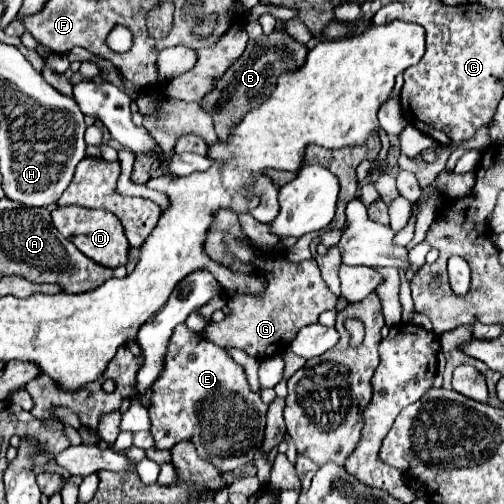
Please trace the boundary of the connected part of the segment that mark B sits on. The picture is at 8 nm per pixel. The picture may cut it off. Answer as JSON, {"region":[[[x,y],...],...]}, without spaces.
{"region":[[[274,30],[268,36],[264,34],[256,40],[248,40],[242,56],[224,72],[222,78],[214,82],[214,90],[208,92],[200,102],[202,108],[214,120],[214,130],[218,140],[228,140],[232,128],[246,116],[248,108],[260,106],[264,100],[268,100],[268,96],[272,94],[272,88],[276,88],[276,80],[284,72],[294,72],[302,68],[306,54],[308,54],[308,48],[304,44],[296,42],[292,36],[280,30]]]}

